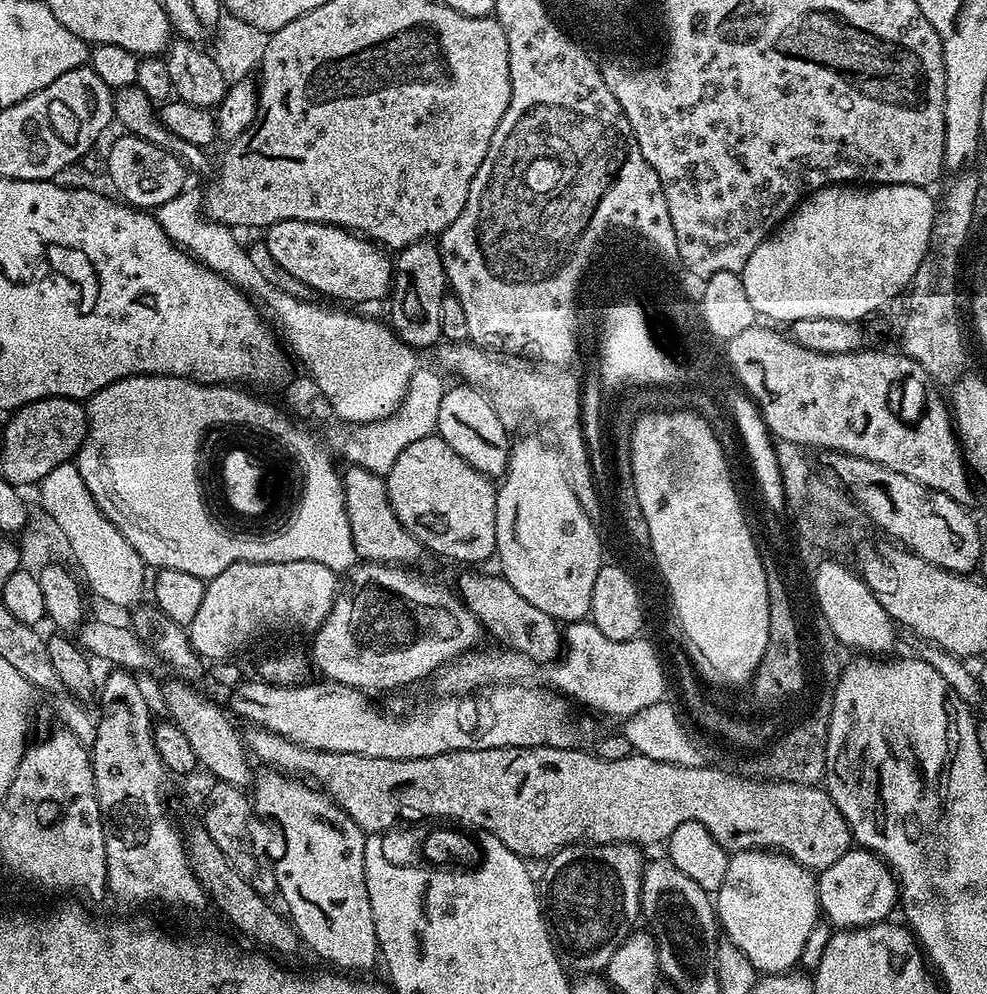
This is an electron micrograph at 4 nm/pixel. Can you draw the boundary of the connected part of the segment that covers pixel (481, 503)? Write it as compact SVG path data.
M430 435L418 442L410 442L394 466L386 474L388 501L402 526L414 534L418 543L429 553L437 552L448 560L457 560L460 566L480 566L483 560L496 555L496 488L489 477L470 466L438 435Z

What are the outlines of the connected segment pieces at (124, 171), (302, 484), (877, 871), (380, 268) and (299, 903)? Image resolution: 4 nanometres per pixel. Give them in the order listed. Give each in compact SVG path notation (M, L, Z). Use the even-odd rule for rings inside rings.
M131 134L120 135L124 136L118 137L108 148L106 172L108 168L108 176L116 187L115 195L123 203L141 210L155 210L185 191L186 169L181 160L142 138Z
M131 376L98 390L86 401L88 436L74 457L75 466L82 474L94 502L102 510L102 514L106 514L106 518L110 518L110 522L114 522L114 526L118 526L118 530L122 530L126 542L130 542L130 546L134 546L134 550L138 550L138 554L144 559L145 565L149 569L186 570L186 574L194 574L207 582L213 580L218 574L222 574L222 570L226 570L226 566L241 559L242 553L236 549L238 545L252 544L252 546L262 546L262 548L274 546L274 544L280 544L284 536L290 536L294 532L294 526L296 526L302 506L304 506L308 478L310 478L308 476L310 468L306 464L306 456L300 454L298 448L290 446L288 442L284 442L280 436L276 436L274 432L270 432L266 428L264 428L264 436L255 436L254 424L250 422L249 416L242 414L242 408L240 412L240 400L232 392L235 391L224 386L197 384L196 381L184 380L181 376ZM198 446L200 446L200 456L196 458L194 482L198 482L198 490L204 490L202 492L204 504L206 504L204 508L200 508L200 500L196 497L196 484L192 484L192 452L198 452Z
M849 848L834 866L823 869L816 882L816 894L820 901L820 912L829 925L837 929L866 928L889 919L892 907L898 904L898 885L891 868L880 857L865 848Z
M280 220L266 230L268 236L267 255L298 278L306 282L313 293L321 292L324 296L333 296L333 301L353 300L356 304L368 304L371 300L383 301L392 287L393 261L385 249L371 240L339 228L333 224L302 222L301 220Z
M264 770L255 777L254 789L256 793L251 793L250 799L254 805L255 812L259 817L272 821L281 827L282 834L285 835L285 848L279 853L278 859L275 861L277 888L279 898L284 899L284 904L288 907L286 911L287 919L296 930L297 936L305 945L312 947L312 952L316 956L321 956L328 964L333 964L333 969L339 970L344 974L360 974L356 972L368 972L375 964L378 964L378 945L376 943L376 931L374 930L374 914L370 910L370 898L366 890L366 882L364 881L364 842L366 833L354 823L350 817L345 814L332 800L327 792L313 786L311 783L305 782L295 776L286 776L282 772L275 770Z

